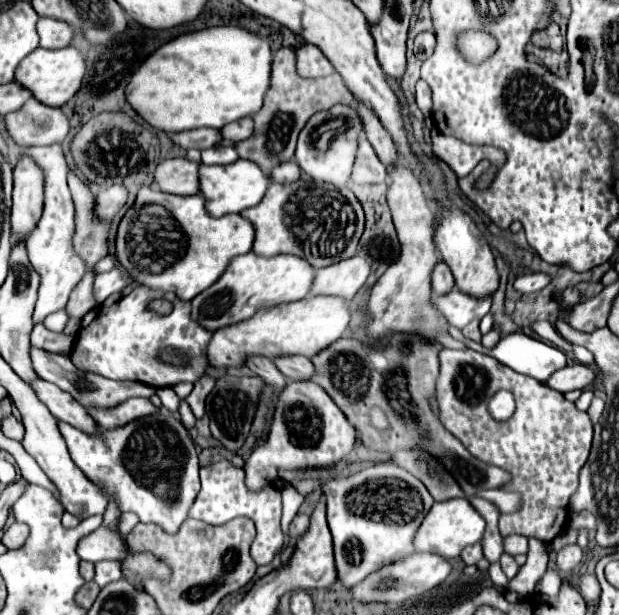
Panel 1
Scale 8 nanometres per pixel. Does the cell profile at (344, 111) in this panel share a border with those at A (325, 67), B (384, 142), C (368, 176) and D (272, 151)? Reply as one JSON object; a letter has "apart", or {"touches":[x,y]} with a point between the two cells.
{"A":"apart","B":{"touches":[362,118]},"C":{"touches":[355,158]},"D":{"touches":[312,116]}}

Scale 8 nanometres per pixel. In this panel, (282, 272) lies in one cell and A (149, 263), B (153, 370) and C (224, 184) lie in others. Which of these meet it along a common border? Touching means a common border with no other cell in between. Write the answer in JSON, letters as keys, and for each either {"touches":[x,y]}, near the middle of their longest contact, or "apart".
{"A":{"touches":[221,275]},"B":{"touches":[196,322]},"C":"apart"}

